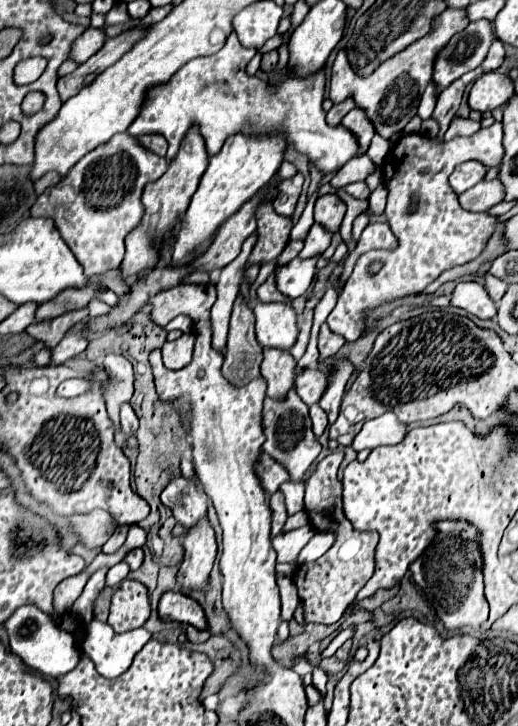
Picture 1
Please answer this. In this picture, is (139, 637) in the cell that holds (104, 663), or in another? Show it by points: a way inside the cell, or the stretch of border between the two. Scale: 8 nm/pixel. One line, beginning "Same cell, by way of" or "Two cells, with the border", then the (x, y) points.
Same cell, by way of (106, 663), (120, 648)

